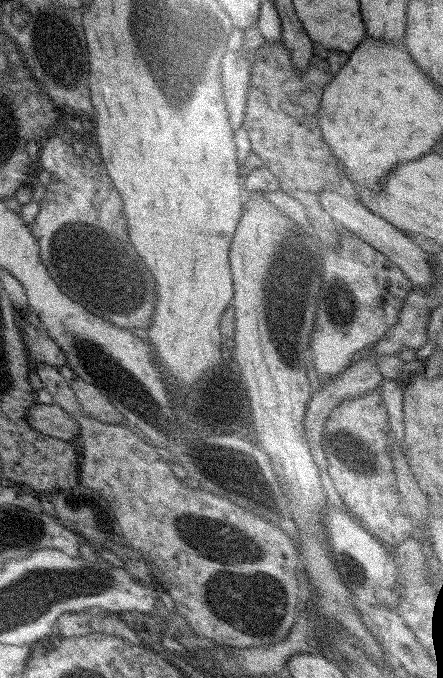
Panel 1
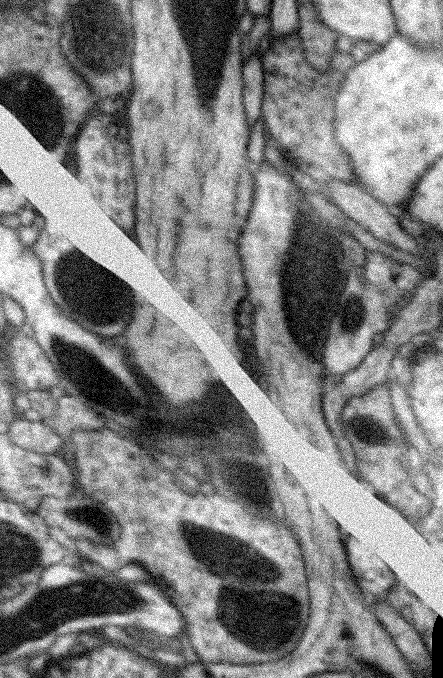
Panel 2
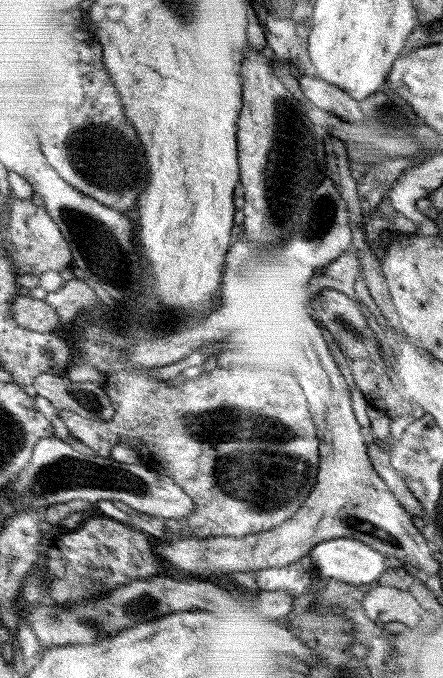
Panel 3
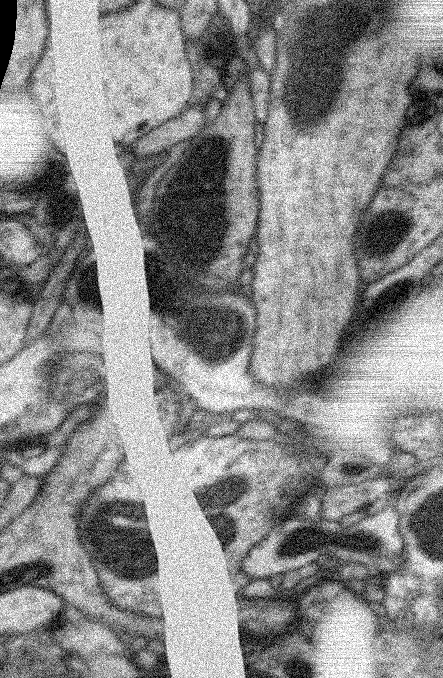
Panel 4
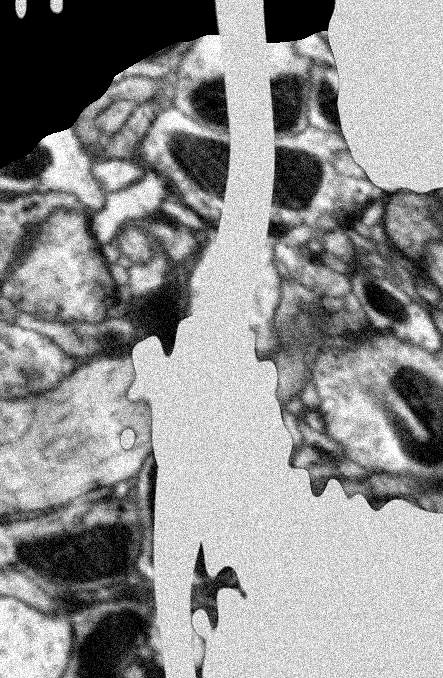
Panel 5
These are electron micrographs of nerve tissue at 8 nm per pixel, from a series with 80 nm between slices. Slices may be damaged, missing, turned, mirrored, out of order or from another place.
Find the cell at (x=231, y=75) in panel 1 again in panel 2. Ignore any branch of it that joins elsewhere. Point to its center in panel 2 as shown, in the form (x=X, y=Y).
(x=253, y=74)

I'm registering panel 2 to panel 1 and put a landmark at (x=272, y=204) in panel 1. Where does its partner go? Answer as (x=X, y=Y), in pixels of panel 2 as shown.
(x=290, y=197)

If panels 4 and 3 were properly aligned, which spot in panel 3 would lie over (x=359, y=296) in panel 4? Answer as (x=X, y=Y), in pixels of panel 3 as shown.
(x=125, y=223)

